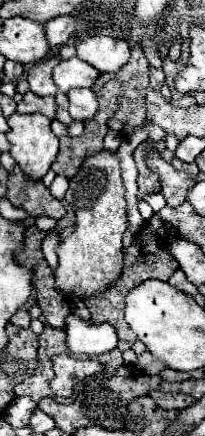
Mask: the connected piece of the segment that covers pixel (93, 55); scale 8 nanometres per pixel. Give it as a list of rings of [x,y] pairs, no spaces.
[[[95,35],[77,45],[77,57],[101,73],[117,73],[129,61],[129,45],[123,39]]]

